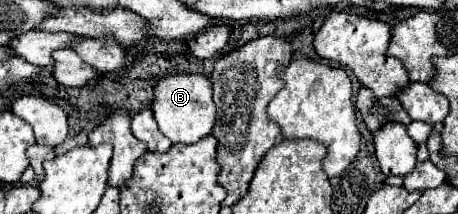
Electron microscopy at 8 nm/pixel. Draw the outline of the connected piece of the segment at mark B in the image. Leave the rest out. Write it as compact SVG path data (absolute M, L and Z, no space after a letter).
M177 73L177 75L163 77L157 83L151 107L153 107L153 113L159 123L161 133L167 135L173 143L191 145L213 131L215 103L211 97L211 81L205 75Z

